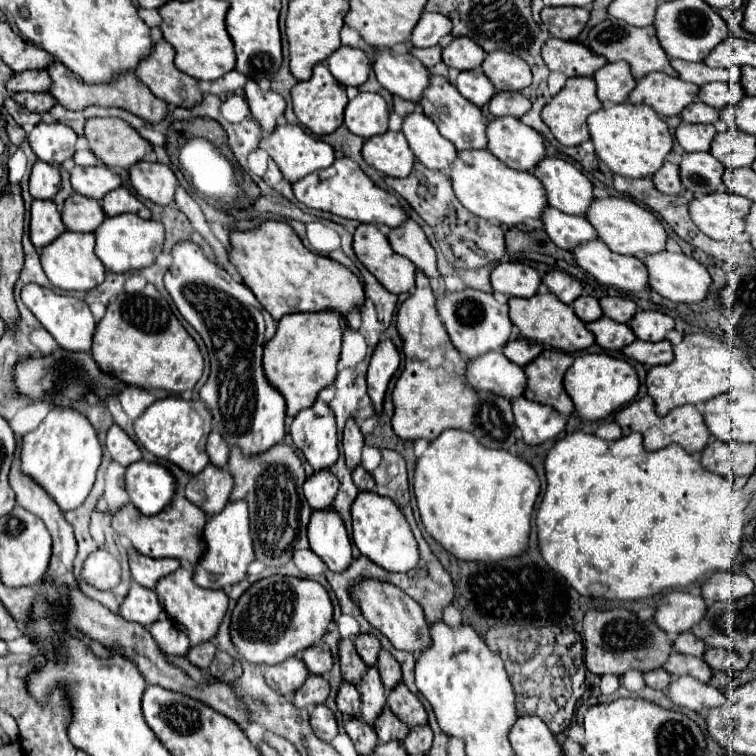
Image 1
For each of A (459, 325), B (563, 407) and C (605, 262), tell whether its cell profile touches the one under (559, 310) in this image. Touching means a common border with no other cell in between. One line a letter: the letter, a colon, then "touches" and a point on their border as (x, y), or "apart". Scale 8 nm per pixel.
A: touches (509, 316)
B: touches (560, 350)
C: apart

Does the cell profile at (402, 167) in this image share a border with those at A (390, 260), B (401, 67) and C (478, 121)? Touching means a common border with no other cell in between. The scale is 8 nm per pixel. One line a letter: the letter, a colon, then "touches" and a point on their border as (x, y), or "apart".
A: apart
B: apart
C: apart

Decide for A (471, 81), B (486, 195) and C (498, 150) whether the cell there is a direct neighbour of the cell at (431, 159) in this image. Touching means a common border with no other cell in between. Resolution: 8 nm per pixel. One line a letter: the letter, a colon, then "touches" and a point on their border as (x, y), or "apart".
A: apart
B: touches (453, 162)
C: apart

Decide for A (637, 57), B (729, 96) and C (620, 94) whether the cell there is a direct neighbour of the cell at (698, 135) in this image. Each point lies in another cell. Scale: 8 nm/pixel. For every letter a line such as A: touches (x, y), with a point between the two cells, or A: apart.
A: apart
B: apart
C: apart

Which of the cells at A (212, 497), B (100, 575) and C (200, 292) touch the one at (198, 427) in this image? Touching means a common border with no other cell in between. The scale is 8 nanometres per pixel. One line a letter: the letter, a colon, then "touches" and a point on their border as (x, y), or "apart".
A: touches (201, 470)
B: apart
C: touches (208, 410)

